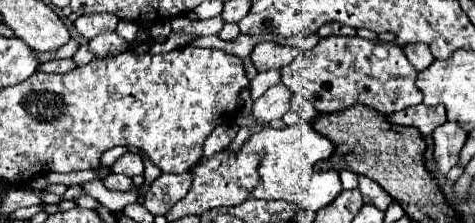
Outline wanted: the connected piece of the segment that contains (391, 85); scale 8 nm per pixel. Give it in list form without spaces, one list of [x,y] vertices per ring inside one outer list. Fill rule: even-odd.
[[[328,35],[320,39],[320,43],[302,53],[298,59],[292,63],[284,65],[280,69],[282,73],[282,83],[290,87],[294,93],[304,95],[320,113],[338,113],[342,109],[348,109],[352,105],[368,105],[384,115],[402,111],[406,107],[422,103],[422,91],[416,87],[416,77],[418,71],[410,65],[410,61],[404,55],[404,49],[398,47],[396,43],[386,43],[386,41],[370,41],[362,39],[358,35],[354,37],[342,37],[342,35]]]

